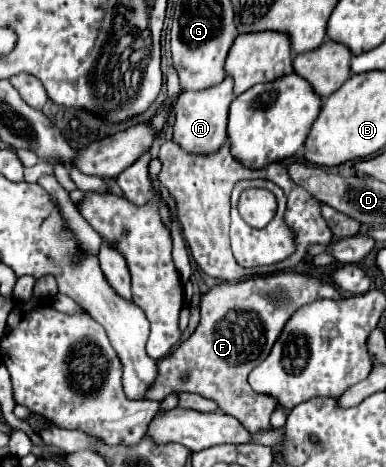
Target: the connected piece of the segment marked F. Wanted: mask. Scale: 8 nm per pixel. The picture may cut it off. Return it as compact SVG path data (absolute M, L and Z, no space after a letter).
M294 272L214 286L208 294L202 294L202 316L196 332L160 360L160 382L152 386L148 398L160 402L170 392L190 390L214 400L224 414L238 418L252 434L272 430L270 414L278 402L272 396L256 394L248 384L248 374L270 354L294 312L318 298L342 296L326 278L308 278Z

